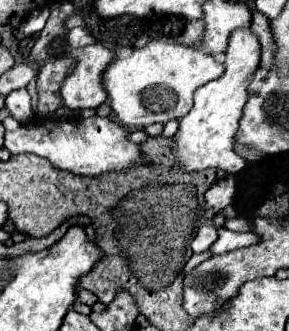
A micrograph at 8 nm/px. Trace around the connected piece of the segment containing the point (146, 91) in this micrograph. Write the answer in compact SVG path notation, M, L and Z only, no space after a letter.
M158 38L151 40L146 47L133 48L128 57L112 61L104 73L104 87L118 121L126 127L142 129L150 123L182 119L192 109L194 91L206 81L218 79L222 71L224 65L212 55L206 55L196 47L186 47L172 38Z

